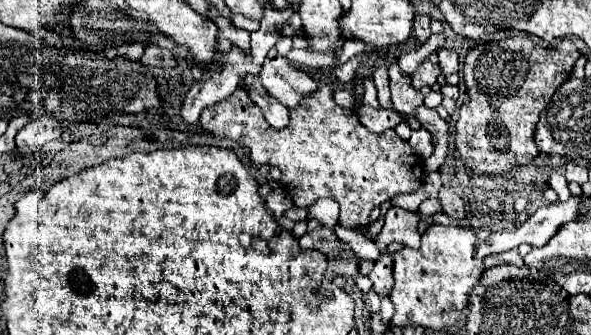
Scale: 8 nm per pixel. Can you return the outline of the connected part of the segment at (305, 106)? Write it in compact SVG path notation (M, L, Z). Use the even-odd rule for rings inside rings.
M319 83L317 87L319 87L319 89L315 89L309 97L303 97L303 101L299 101L299 105L297 105L295 109L289 111L289 125L283 127L283 129L271 127L271 125L263 119L263 115L259 113L259 109L255 109L255 107L251 107L251 105L243 107L243 103L233 103L231 99L225 99L225 101L219 103L219 105L213 105L213 107L203 109L203 111L201 111L201 121L199 121L199 125L201 125L203 129L207 129L209 133L213 133L215 137L231 139L231 141L241 143L243 147L249 147L249 155L251 155L251 159L253 159L253 163L255 163L257 167L261 167L261 165L265 165L265 163L267 163L269 167L277 167L277 169L281 171L281 185L283 185L283 189L289 193L289 197L291 197L291 201L293 201L295 207L309 207L317 197L331 197L331 199L335 199L335 201L339 203L339 209L341 209L341 227L353 229L353 227L359 227L359 225L367 225L367 223L369 223L369 213L371 213L372 209L379 207L381 203L395 197L395 195L413 193L413 191L417 191L417 189L421 187L421 183L423 183L423 165L421 165L421 159L415 157L415 153L411 151L411 147L407 145L407 141L401 139L401 137L395 133L395 129L387 129L387 131L383 131L383 133L371 133L371 131L367 131L367 129L363 127L363 123L359 121L359 117L357 117L353 111L345 111L343 107L337 107L337 105L333 103L333 95L331 95L331 89L329 89L327 83Z

